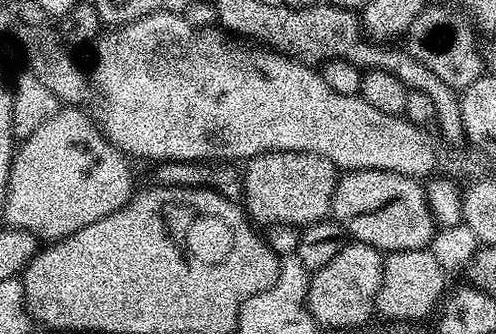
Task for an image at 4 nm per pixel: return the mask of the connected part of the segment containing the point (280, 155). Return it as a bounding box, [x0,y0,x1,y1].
[242,150,341,228]

